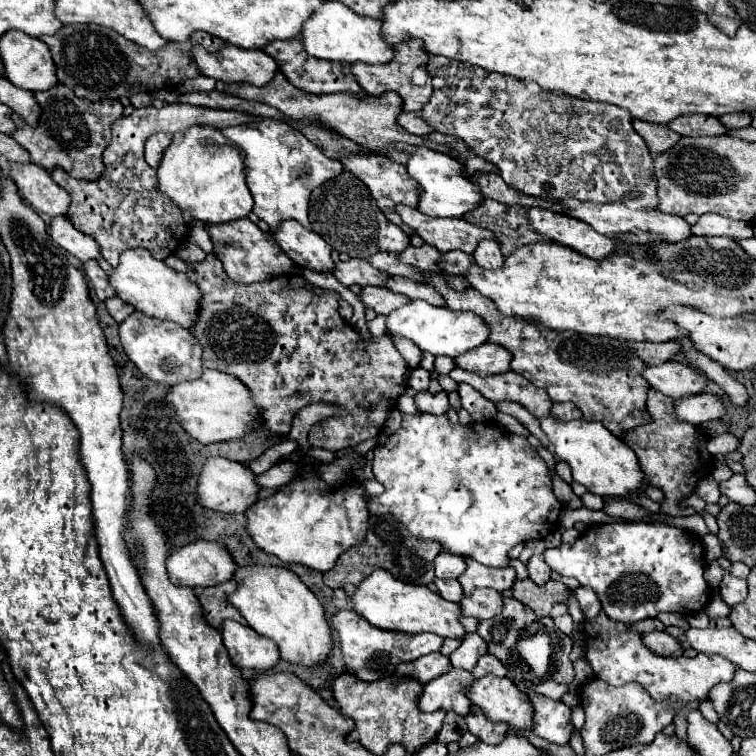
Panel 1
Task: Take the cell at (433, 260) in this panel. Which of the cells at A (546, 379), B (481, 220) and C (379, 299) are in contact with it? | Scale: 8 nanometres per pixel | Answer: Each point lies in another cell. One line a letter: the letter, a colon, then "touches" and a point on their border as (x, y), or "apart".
A: touches (431, 272)
B: apart
C: apart

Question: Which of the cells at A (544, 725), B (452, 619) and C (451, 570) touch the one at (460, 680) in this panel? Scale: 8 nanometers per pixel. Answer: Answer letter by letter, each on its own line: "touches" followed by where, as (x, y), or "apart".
A: apart
B: apart
C: apart

